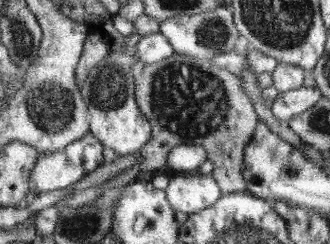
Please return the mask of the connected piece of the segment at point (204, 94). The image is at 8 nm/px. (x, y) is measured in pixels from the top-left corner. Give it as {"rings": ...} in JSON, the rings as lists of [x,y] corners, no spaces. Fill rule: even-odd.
{"rings":[[[174,54],[160,63],[147,64],[141,59],[133,65],[136,68],[135,84],[137,84],[136,102],[140,111],[151,121],[152,138],[145,147],[139,150],[139,159],[131,167],[122,170],[111,180],[100,186],[101,192],[112,187],[131,184],[135,180],[154,172],[165,170],[167,157],[171,149],[177,145],[201,145],[206,149],[208,159],[214,163],[212,175],[222,189],[222,195],[247,192],[245,176],[246,147],[250,145],[258,130],[259,117],[253,105],[253,99],[247,95],[245,87],[241,87],[239,76],[226,68],[217,67],[211,60]]]}

